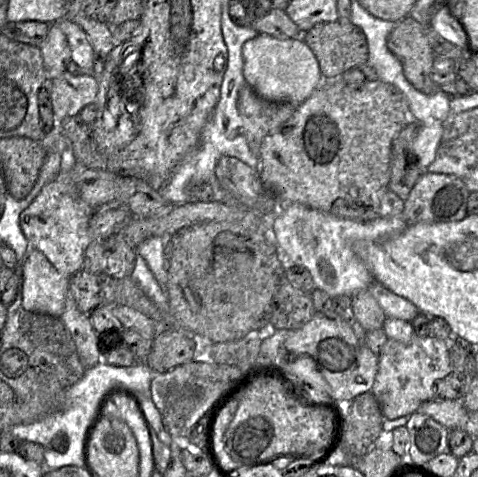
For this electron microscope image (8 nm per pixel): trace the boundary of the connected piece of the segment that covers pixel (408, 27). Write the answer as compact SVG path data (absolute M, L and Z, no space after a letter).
M407 16L388 36L389 50L401 62L404 75L420 92L430 95L438 88L431 73L435 53L419 18Z

